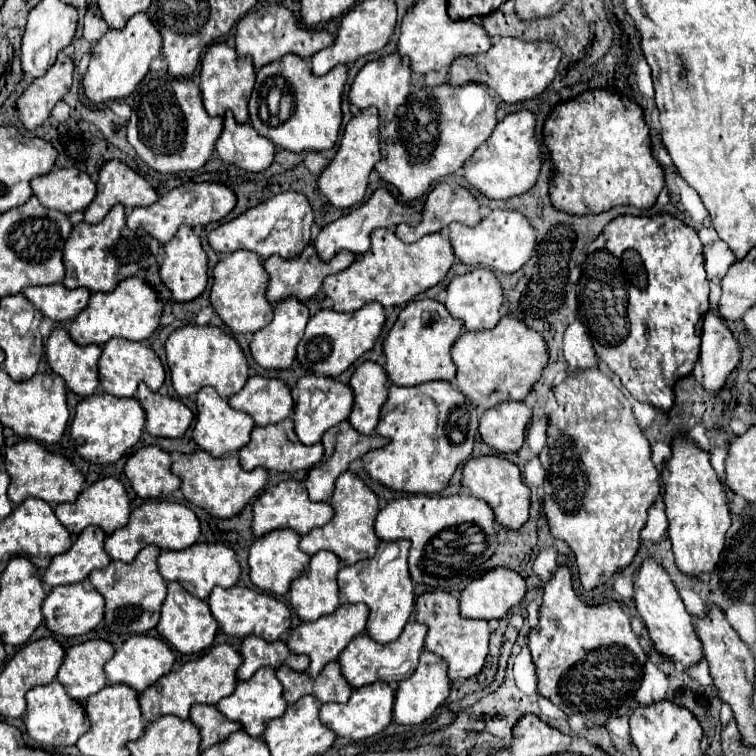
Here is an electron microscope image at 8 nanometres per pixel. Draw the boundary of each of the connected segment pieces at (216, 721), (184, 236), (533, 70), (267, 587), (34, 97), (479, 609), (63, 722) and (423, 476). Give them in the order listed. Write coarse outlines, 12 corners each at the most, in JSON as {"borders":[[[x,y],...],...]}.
{"borders":[[[194,704],[190,722],[200,728],[200,750],[238,732],[216,706]],[[190,226],[164,244],[160,280],[176,302],[200,296],[208,258]],[[502,38],[458,56],[450,86],[486,84],[502,102],[540,96],[560,48]],[[272,530],[248,556],[258,590],[282,596],[308,568],[300,534]],[[60,52],[28,84],[16,110],[26,130],[38,128],[72,84],[72,58]],[[494,568],[460,592],[466,618],[502,618],[524,598],[524,578]],[[58,680],[26,694],[26,734],[40,748],[74,746],[90,728]],[[450,382],[392,384],[362,456],[374,482],[438,494],[480,410]]]}

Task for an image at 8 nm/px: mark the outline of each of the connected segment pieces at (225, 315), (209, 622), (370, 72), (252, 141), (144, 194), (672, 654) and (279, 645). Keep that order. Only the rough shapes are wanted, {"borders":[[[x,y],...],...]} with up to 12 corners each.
{"borders":[[[254,252],[222,256],[210,304],[232,334],[272,320]],[[168,582],[156,630],[178,652],[212,646],[204,600]],[[408,58],[368,62],[352,82],[350,104],[394,118],[410,90]],[[228,112],[216,154],[246,172],[272,164],[274,144]],[[120,160],[100,168],[98,196],[84,212],[98,224],[114,204],[158,200],[156,190]],[[652,556],[634,576],[634,604],[658,654],[702,658],[670,576]],[[244,638],[238,680],[248,680],[262,666],[286,664],[304,672],[308,656],[292,654],[282,640]]]}

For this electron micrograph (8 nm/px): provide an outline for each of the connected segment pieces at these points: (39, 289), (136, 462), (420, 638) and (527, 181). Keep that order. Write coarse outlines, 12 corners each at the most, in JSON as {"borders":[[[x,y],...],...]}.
{"borders":[[[34,286],[22,294],[50,320],[72,320],[86,308],[86,288]],[[144,446],[124,472],[140,498],[160,500],[180,486],[164,450]],[[408,622],[388,644],[356,636],[338,656],[352,688],[396,686],[424,650],[426,626]],[[512,112],[466,160],[490,200],[530,190],[540,172],[534,114]]]}

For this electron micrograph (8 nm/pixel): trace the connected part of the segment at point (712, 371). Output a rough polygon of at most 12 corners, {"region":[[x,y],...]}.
{"region":[[714,310],[702,316],[704,388],[718,392],[740,358]]}

